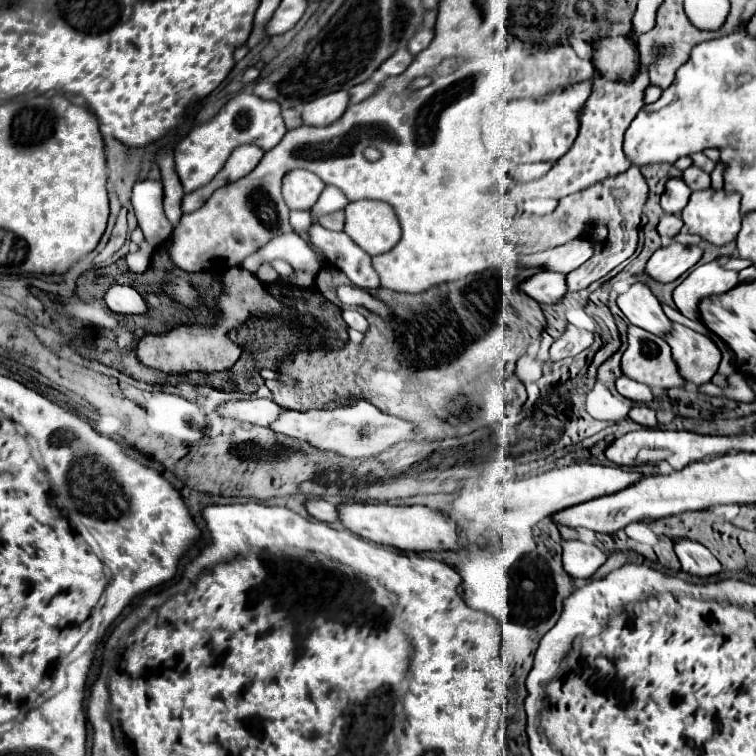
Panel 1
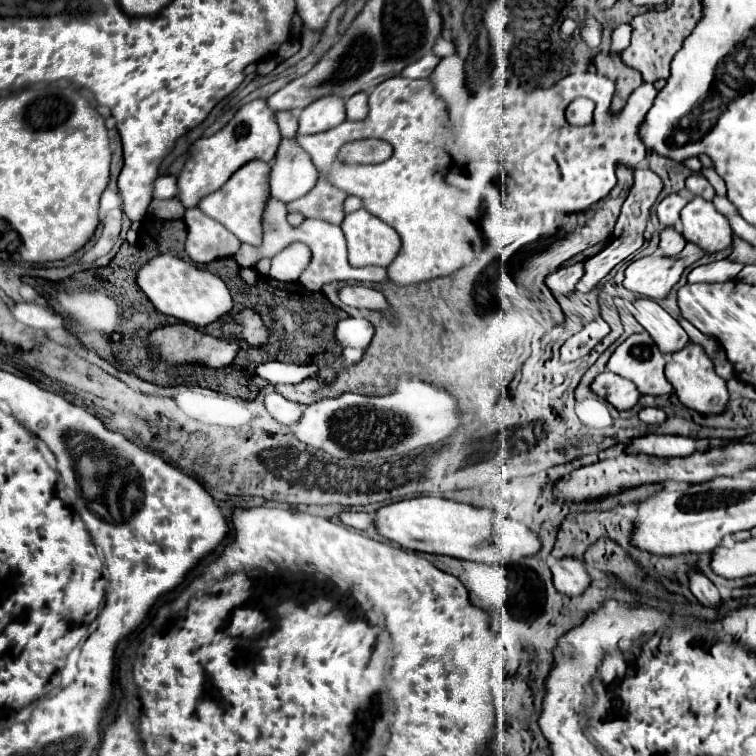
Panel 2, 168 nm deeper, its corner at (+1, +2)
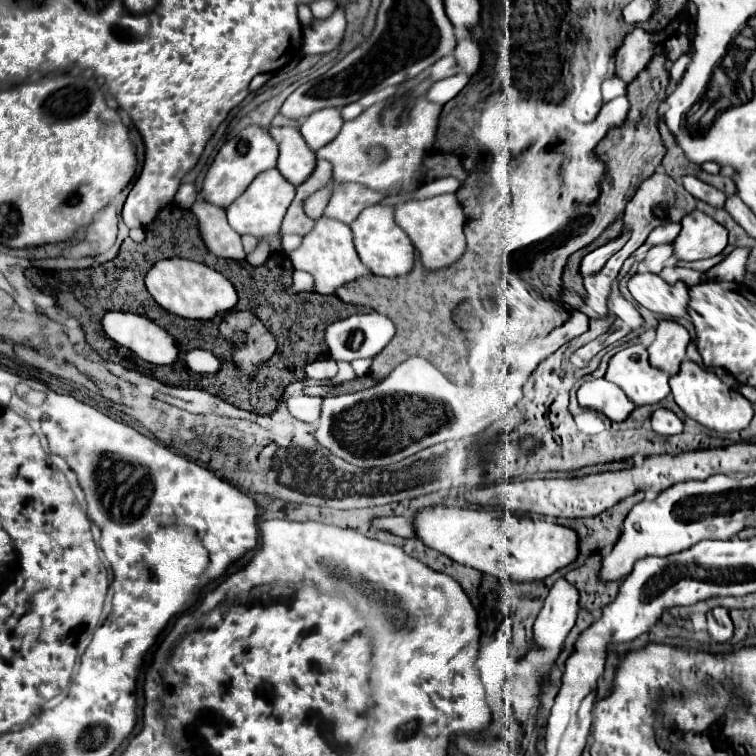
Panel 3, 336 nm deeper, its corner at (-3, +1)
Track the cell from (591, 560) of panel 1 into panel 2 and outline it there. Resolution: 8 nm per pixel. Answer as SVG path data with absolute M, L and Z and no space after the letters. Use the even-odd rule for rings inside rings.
M564 556L560 560L552 560L550 570L554 576L554 586L562 594L576 596L590 584L590 572L582 556Z

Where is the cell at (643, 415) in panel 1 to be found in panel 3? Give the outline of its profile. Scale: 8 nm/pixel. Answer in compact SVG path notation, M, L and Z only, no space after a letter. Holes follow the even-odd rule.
M656 409L652 413L652 429L660 435L678 435L682 433L682 421L668 409Z

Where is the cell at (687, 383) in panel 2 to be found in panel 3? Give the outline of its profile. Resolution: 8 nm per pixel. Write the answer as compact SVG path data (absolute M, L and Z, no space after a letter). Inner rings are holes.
M686 359L682 363L680 373L670 377L670 387L672 387L674 401L686 413L686 417L698 421L706 429L720 431L720 433L742 431L750 425L750 421L754 417L754 409L752 409L752 403L748 399L744 399L736 389L726 387L712 371L698 367L690 359Z

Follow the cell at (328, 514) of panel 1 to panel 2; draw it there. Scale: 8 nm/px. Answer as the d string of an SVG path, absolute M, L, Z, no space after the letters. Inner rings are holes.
M346 510L346 512L340 512L338 518L340 518L342 524L346 524L350 528L356 528L356 530L368 530L368 528L372 528L372 514L362 514L362 512Z

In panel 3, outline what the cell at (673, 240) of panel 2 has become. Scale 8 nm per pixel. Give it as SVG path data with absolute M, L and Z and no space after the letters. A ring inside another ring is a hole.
M656 245L652 247L648 253L646 253L646 259L644 259L644 265L650 273L660 273L664 263L668 259L672 259L672 245Z

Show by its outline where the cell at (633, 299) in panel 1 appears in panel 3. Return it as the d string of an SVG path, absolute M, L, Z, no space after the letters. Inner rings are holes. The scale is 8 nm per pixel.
M662 319L656 327L656 341L648 347L650 365L662 369L668 375L676 375L676 371L680 371L680 363L686 357L688 343L690 335L680 323Z

